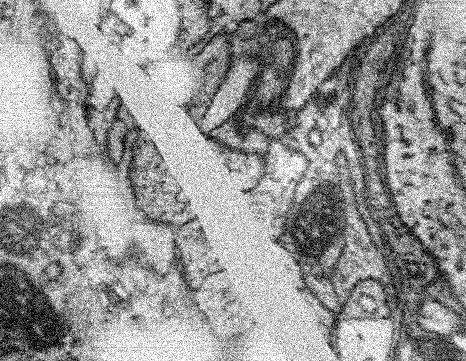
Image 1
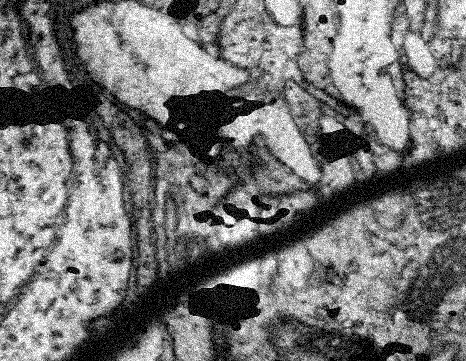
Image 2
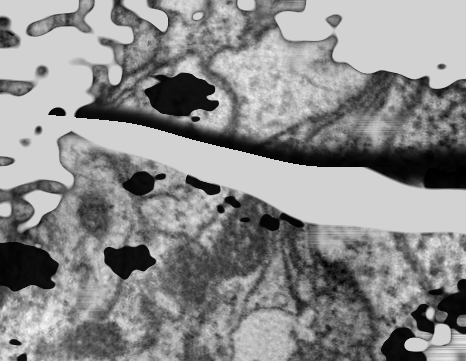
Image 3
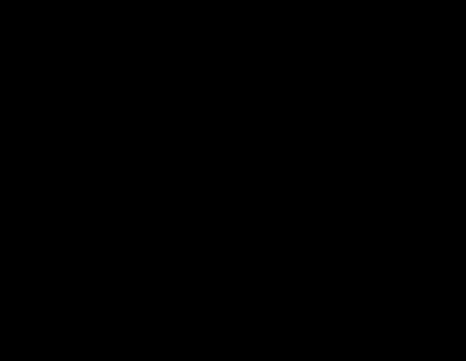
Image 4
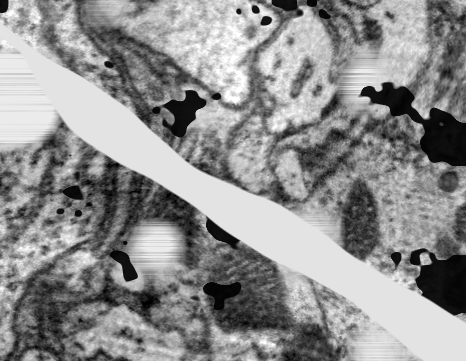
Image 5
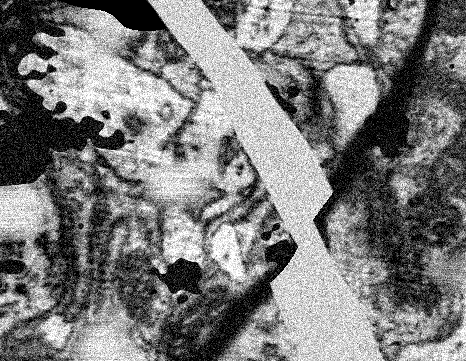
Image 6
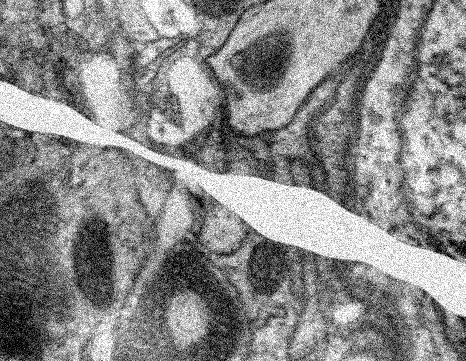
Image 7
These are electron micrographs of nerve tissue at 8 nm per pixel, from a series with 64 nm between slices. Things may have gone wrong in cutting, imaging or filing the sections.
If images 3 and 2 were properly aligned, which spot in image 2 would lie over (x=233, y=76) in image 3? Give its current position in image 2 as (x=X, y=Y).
(x=219, y=80)

